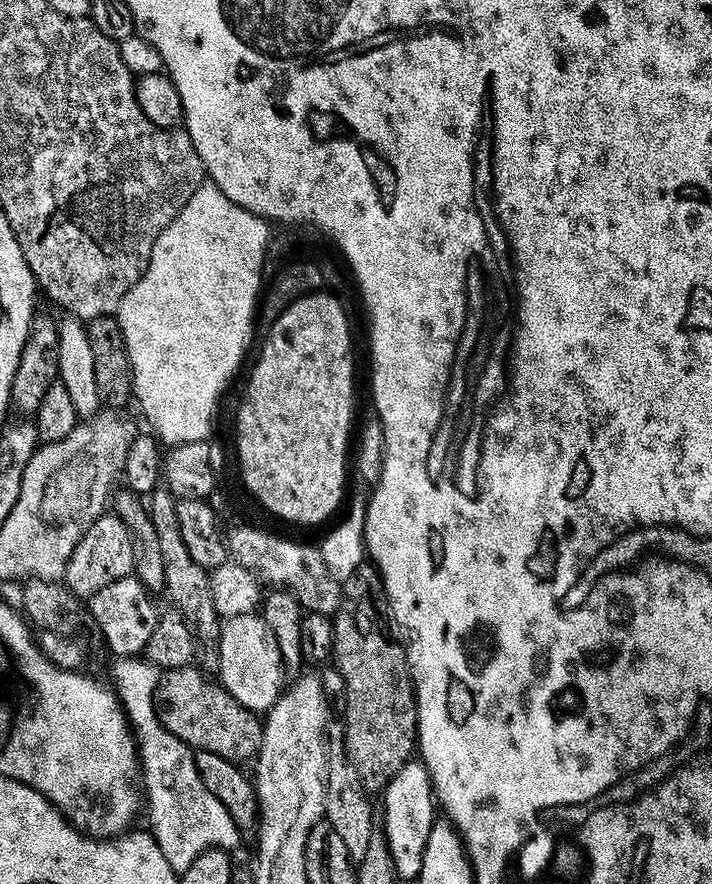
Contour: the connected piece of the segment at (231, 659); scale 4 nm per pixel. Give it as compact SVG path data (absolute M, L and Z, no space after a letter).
M259 615L225 619L220 629L220 680L225 692L253 714L267 714L285 691L282 661L272 634Z

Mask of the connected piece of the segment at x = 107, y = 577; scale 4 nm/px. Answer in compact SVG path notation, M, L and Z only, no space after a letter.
M105 514L88 527L80 539L80 544L71 552L63 572L63 583L69 592L77 598L91 598L106 586L119 580L127 580L133 575L136 554L132 544L134 540L128 529L112 514Z

